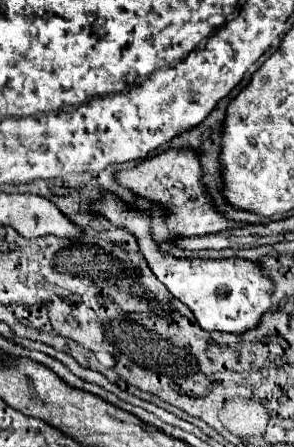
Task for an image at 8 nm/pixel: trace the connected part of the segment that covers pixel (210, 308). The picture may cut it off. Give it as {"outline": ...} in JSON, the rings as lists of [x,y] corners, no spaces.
{"outline":[[[102,197],[102,205],[98,205],[98,215],[106,217],[112,225],[122,225],[126,231],[130,231],[140,247],[140,253],[144,255],[144,259],[148,261],[148,267],[154,271],[154,275],[168,287],[168,291],[178,297],[182,303],[186,303],[192,313],[196,315],[196,321],[202,329],[206,331],[226,331],[226,333],[246,333],[250,329],[254,329],[258,325],[258,321],[264,317],[264,313],[268,313],[272,309],[272,289],[274,283],[266,277],[264,269],[256,265],[256,261],[248,261],[248,259],[238,259],[238,257],[230,257],[230,259],[180,259],[170,255],[168,251],[162,251],[160,243],[156,243],[152,239],[150,233],[150,221],[152,217],[136,207],[130,207],[126,201],[122,201],[120,197]]]}

